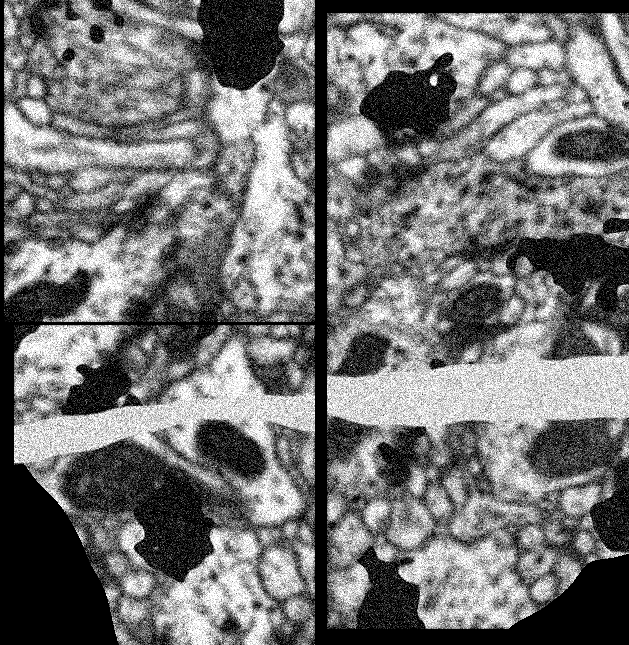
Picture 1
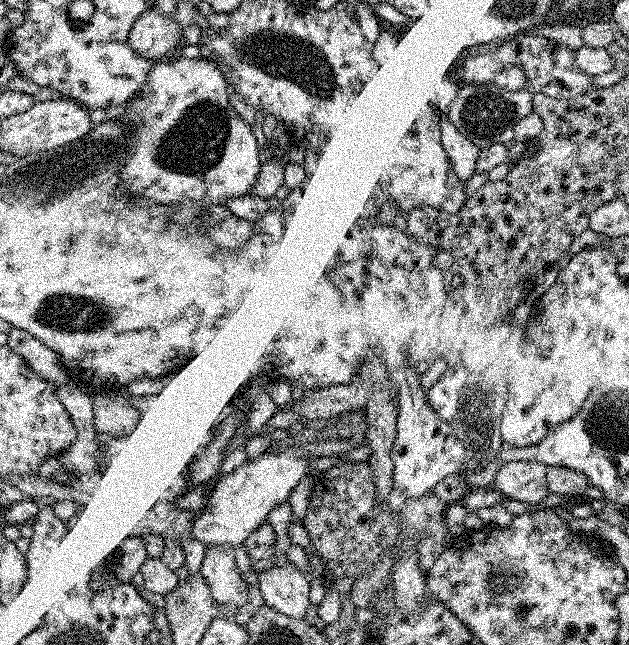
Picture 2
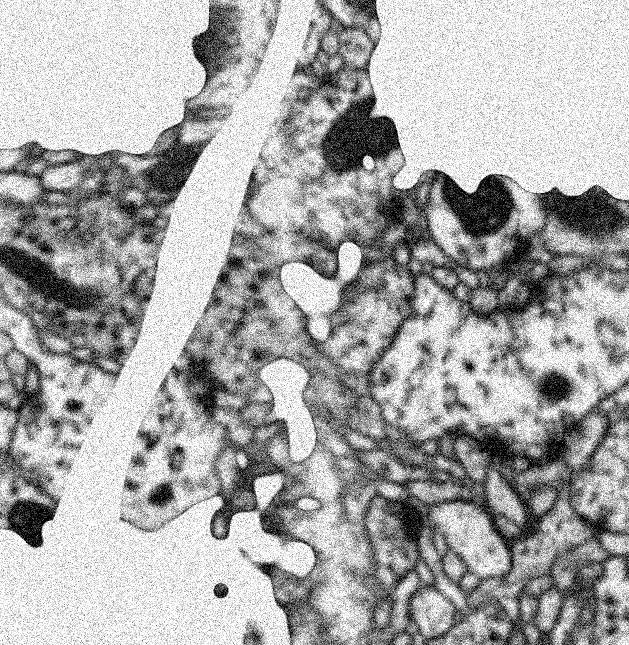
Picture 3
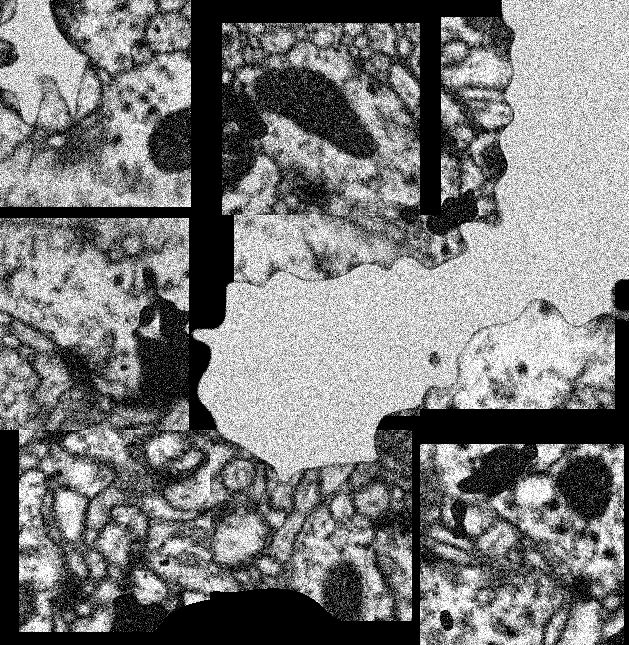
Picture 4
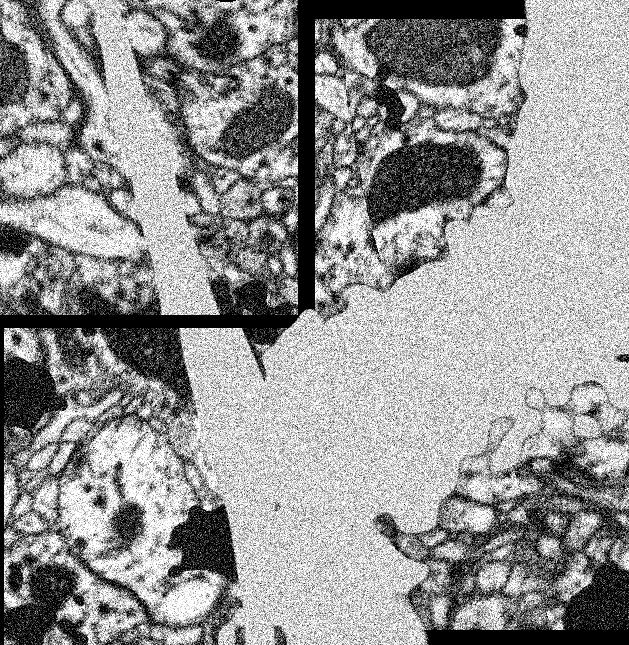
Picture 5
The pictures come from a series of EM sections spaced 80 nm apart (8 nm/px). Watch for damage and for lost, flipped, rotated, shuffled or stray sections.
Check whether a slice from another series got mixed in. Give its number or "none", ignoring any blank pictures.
none

